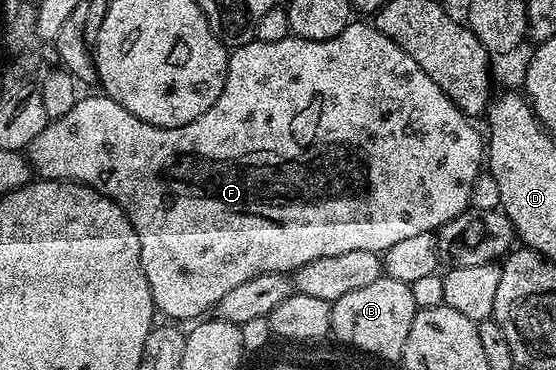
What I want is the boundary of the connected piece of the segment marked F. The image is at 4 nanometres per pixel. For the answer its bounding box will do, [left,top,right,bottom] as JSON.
[26,22,486,321]

